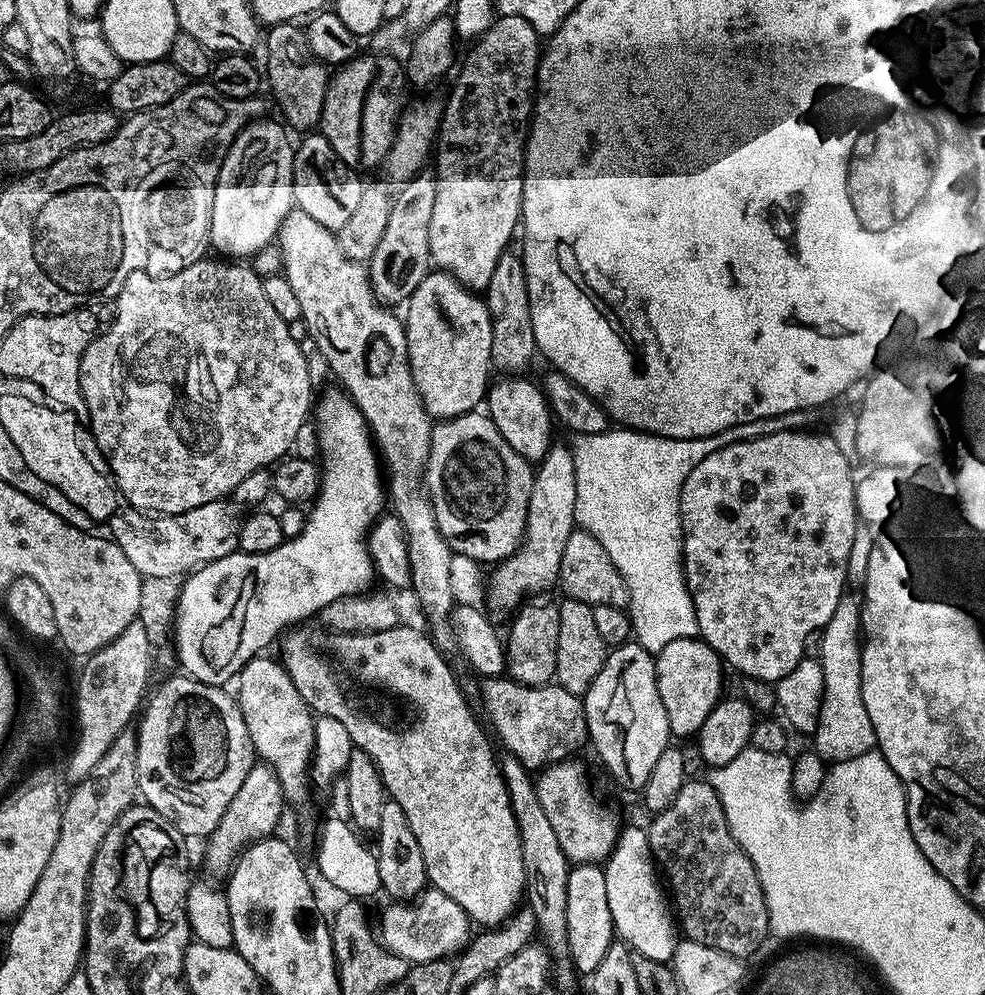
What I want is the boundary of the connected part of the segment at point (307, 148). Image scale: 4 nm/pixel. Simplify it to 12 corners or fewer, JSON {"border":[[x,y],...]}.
{"border":[[323,134],[295,145],[292,198],[335,233],[366,187]]}

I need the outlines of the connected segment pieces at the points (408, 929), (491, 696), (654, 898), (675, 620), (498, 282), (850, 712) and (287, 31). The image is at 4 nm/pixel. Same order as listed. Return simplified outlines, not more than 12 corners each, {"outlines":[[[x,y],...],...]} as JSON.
{"outlines":[[[428,886],[389,905],[378,939],[409,965],[455,957],[468,915]],[[486,676],[491,735],[529,770],[588,740],[581,697]],[[647,831],[603,869],[615,935],[669,961],[678,928]],[[777,417],[689,440],[571,437],[577,525],[628,591],[635,643],[700,635],[680,495]],[[519,251],[498,258],[482,299],[492,368],[520,374],[537,355]],[[846,592],[820,632],[824,686],[812,750],[873,751],[861,696],[861,607]],[[299,23],[267,29],[266,88],[283,123],[320,123],[329,69]]]}

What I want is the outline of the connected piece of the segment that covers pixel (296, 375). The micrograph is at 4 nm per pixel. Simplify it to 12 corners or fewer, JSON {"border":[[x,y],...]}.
{"border":[[135,272],[80,359],[127,507],[293,451],[308,360],[261,273]]}

